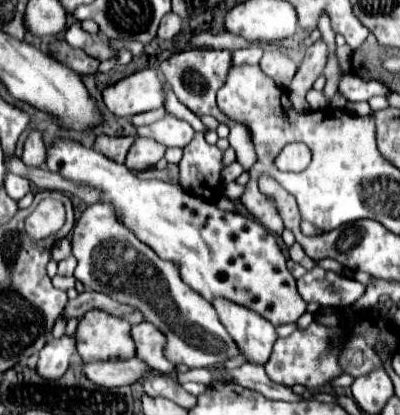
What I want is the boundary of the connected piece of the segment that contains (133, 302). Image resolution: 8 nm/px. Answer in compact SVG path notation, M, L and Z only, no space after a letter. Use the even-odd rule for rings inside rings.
M89 205L73 227L71 245L73 257L77 259L75 279L91 291L105 293L111 299L141 311L143 321L155 325L165 335L167 343L163 353L175 365L209 367L239 355L235 341L231 341L221 325L215 307L181 281L177 263L159 259L149 245L139 241L135 233L115 217L111 205Z

